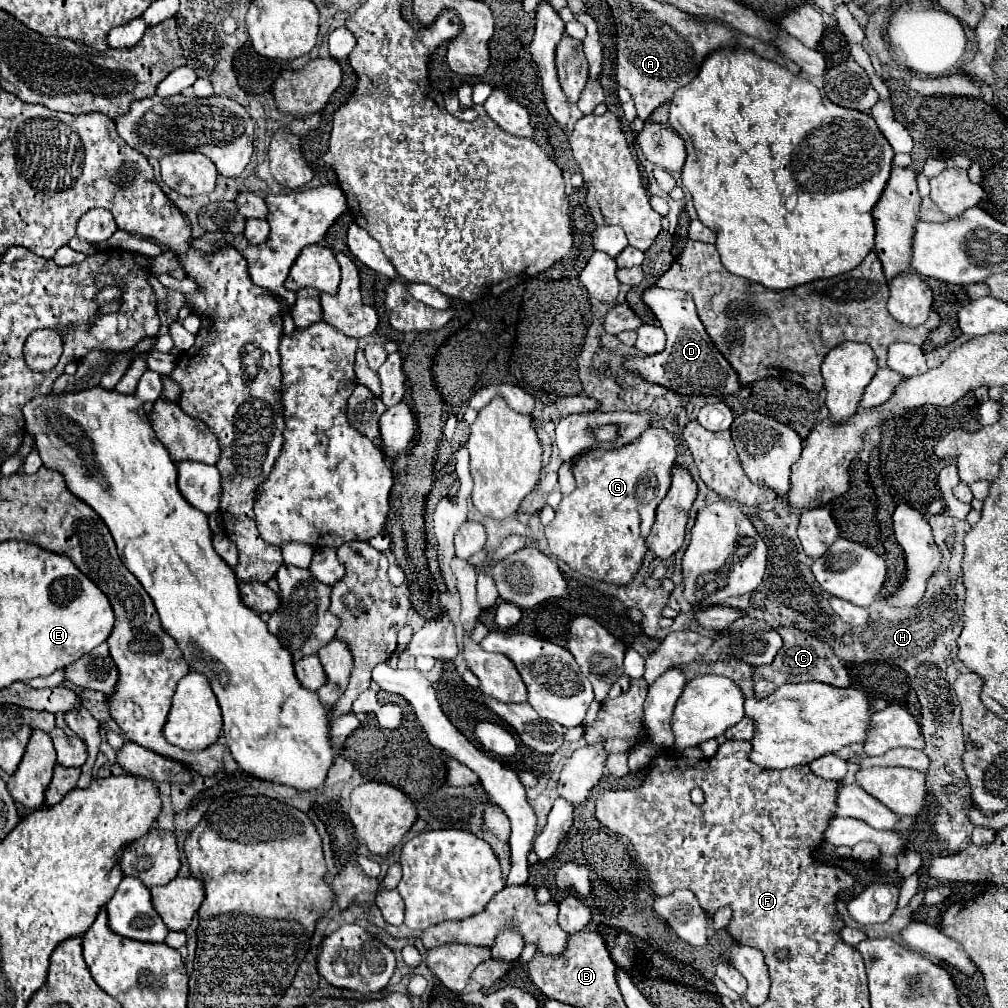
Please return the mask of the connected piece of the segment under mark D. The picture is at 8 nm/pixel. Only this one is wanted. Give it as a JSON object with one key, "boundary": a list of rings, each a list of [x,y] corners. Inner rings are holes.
{"boundary":[[[651,287],[645,291],[643,301],[651,307],[655,317],[661,321],[661,327],[667,333],[667,347],[657,355],[623,359],[625,371],[645,379],[647,383],[661,385],[669,391],[675,391],[675,393],[687,395],[687,397],[695,397],[695,395],[723,397],[723,395],[735,395],[743,389],[733,365],[729,365],[729,361],[723,357],[723,353],[719,349],[715,349],[713,341],[709,339],[689,293]]]}

